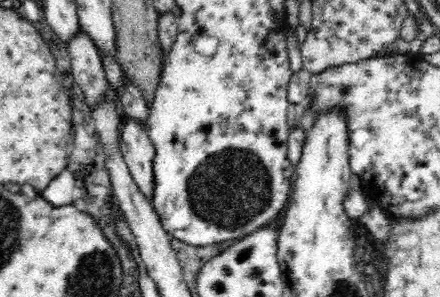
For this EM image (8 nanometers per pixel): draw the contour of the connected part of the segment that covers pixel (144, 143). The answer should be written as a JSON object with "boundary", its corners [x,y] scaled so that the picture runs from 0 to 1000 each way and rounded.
{"boundary":[[[280,391],[273,502],[302,606],[343,680],[348,667],[348,535],[355,498],[330,421]]]}

